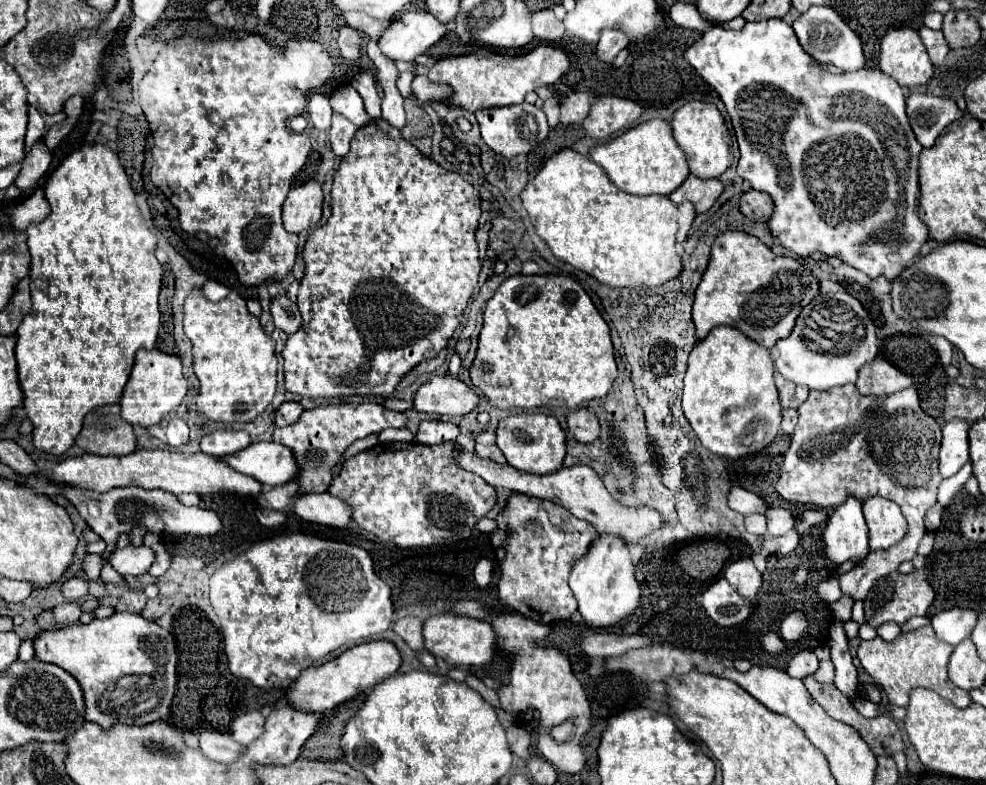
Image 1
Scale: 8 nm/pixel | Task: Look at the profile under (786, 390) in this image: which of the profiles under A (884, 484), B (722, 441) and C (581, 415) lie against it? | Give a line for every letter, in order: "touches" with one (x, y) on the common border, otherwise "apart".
A: touches (804, 400)
B: touches (774, 384)
C: apart

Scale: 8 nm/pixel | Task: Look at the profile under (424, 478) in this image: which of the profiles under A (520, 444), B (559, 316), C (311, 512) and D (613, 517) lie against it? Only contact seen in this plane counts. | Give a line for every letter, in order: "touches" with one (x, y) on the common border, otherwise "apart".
A: apart
B: apart
C: touches (343, 502)
D: touches (468, 470)

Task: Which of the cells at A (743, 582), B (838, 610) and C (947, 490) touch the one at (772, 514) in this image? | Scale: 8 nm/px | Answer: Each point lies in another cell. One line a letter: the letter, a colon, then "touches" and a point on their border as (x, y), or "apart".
A: apart
B: apart
C: apart

